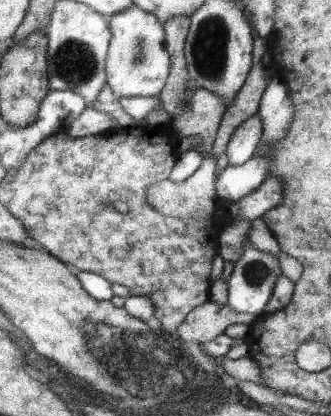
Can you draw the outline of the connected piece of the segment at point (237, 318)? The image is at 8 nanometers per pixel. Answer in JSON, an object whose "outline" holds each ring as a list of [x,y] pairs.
{"outline":[[[208,300],[192,308],[177,326],[175,337],[184,342],[196,342],[200,346],[211,342],[230,324],[249,325],[259,316],[233,312],[227,303],[219,306]]]}

